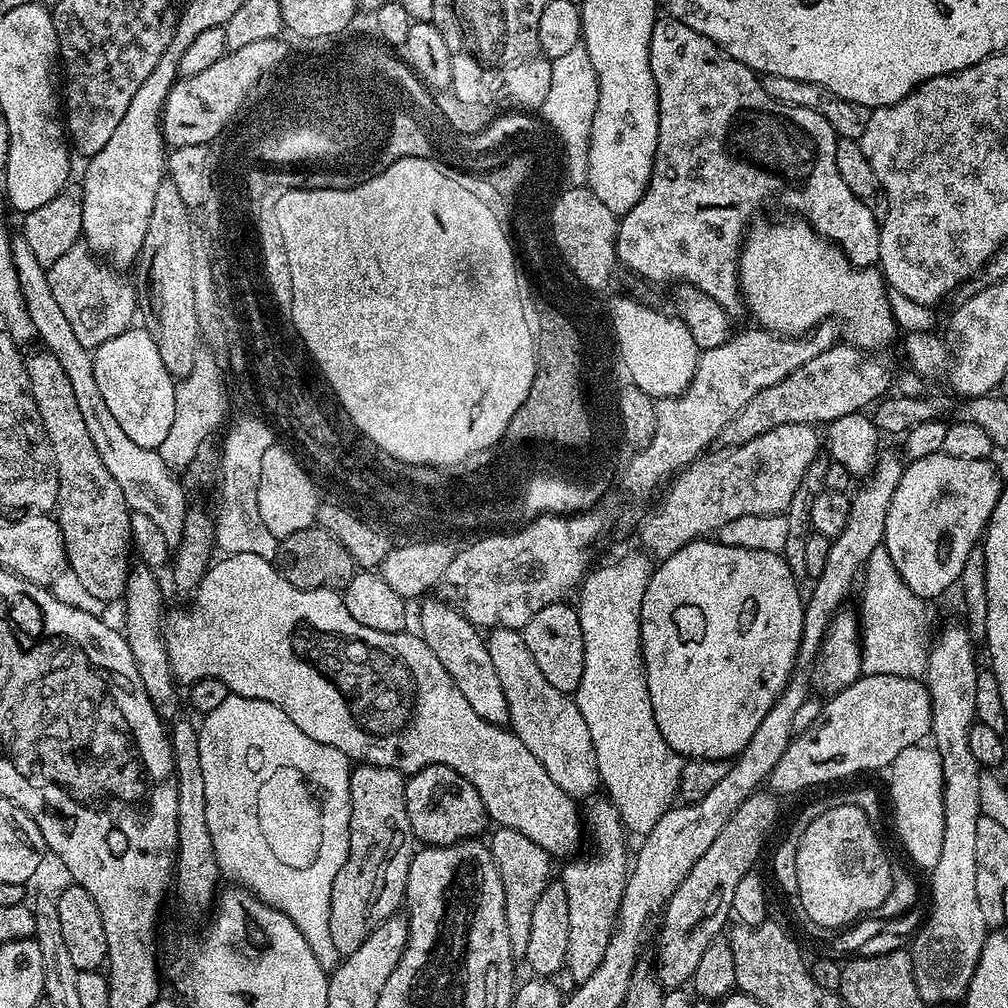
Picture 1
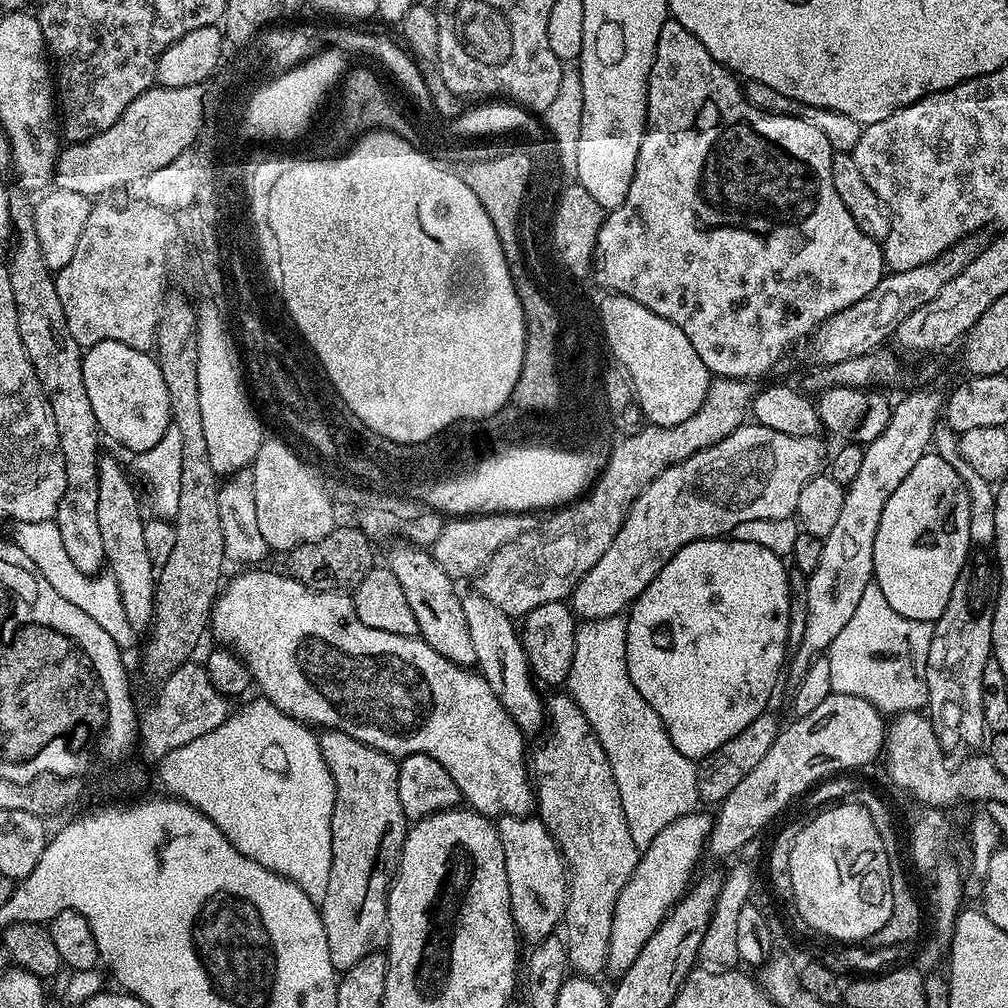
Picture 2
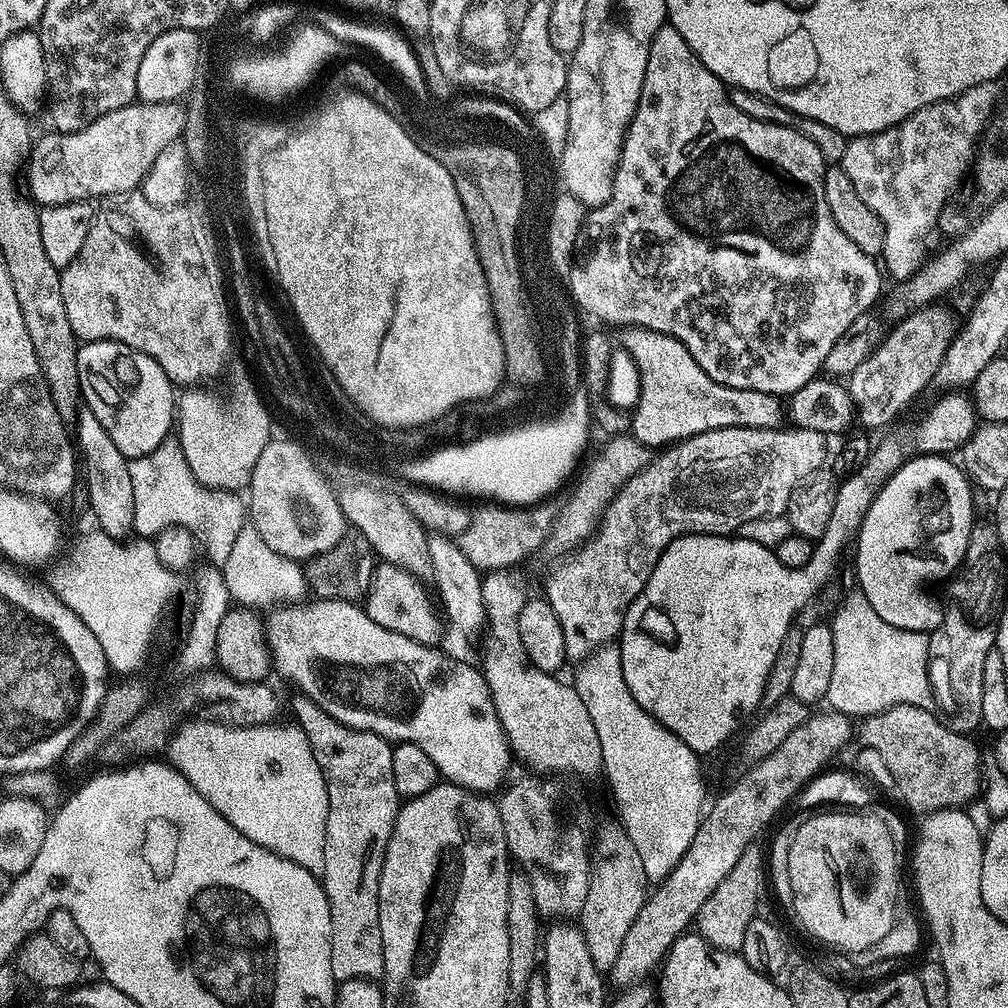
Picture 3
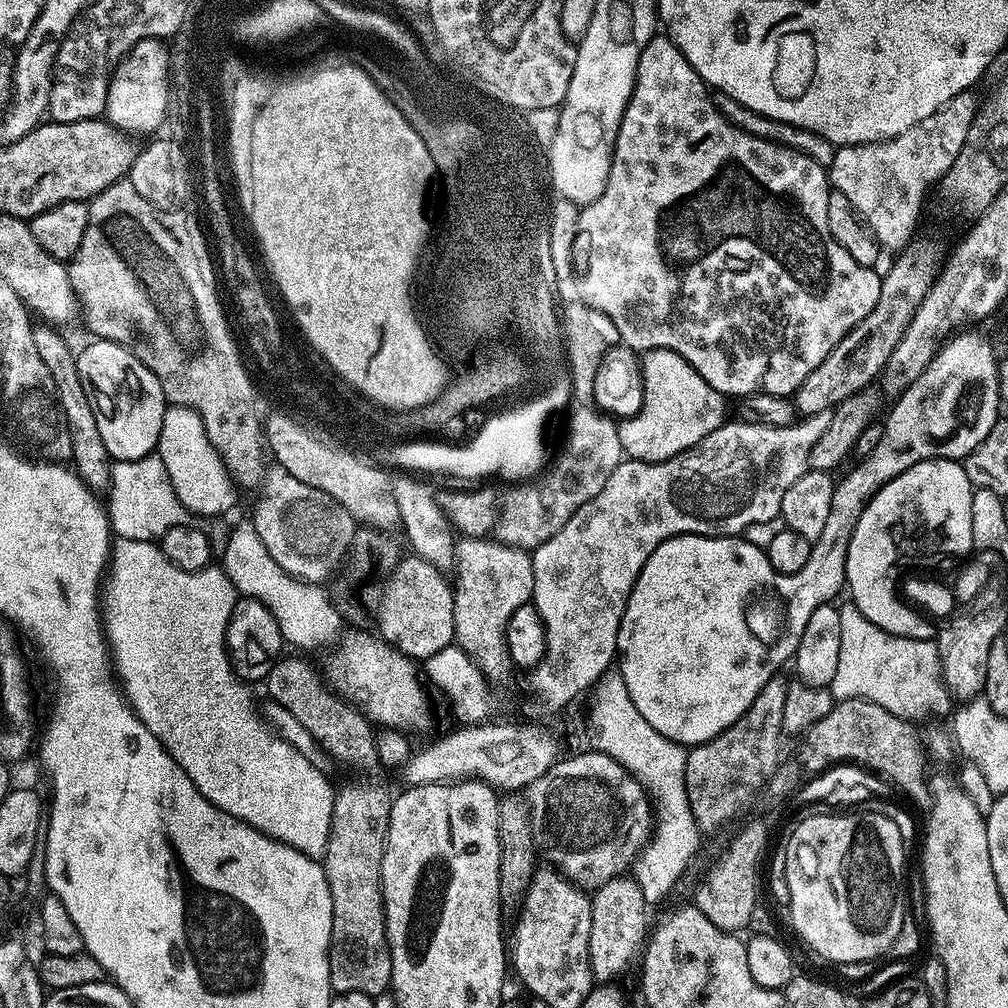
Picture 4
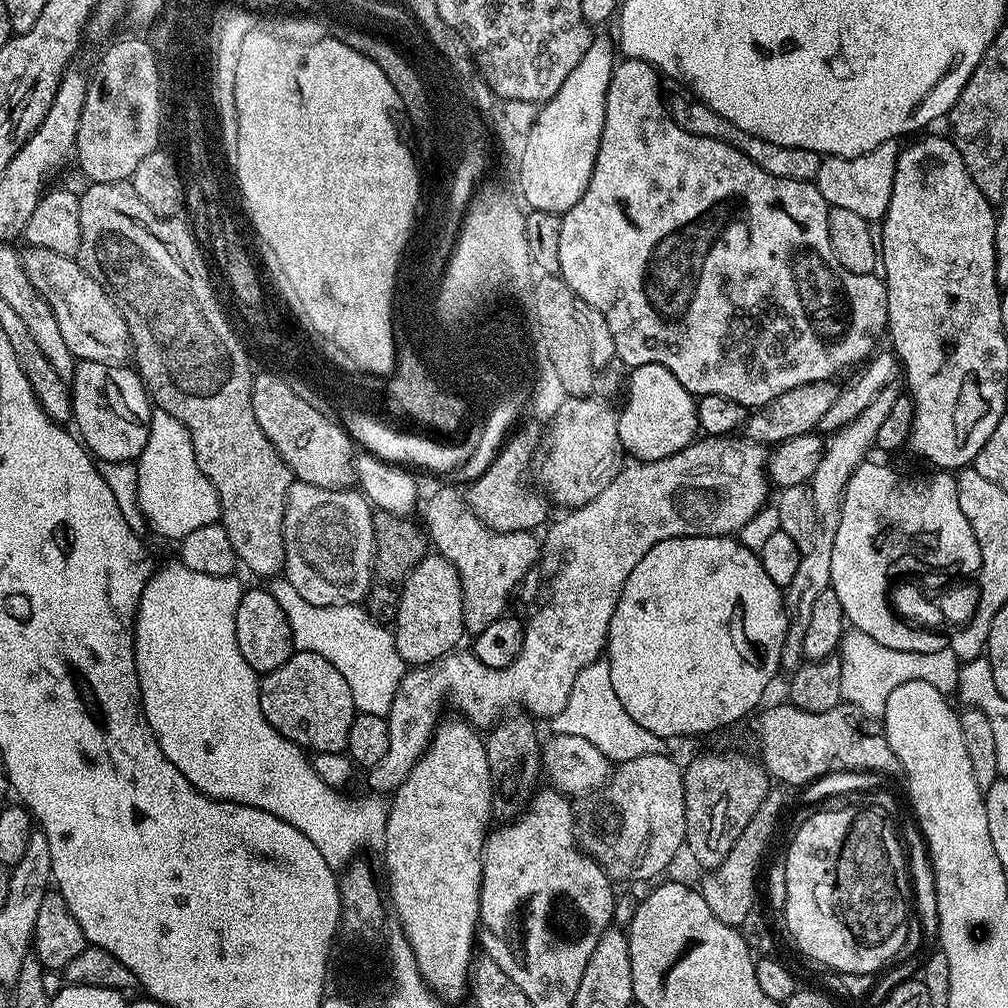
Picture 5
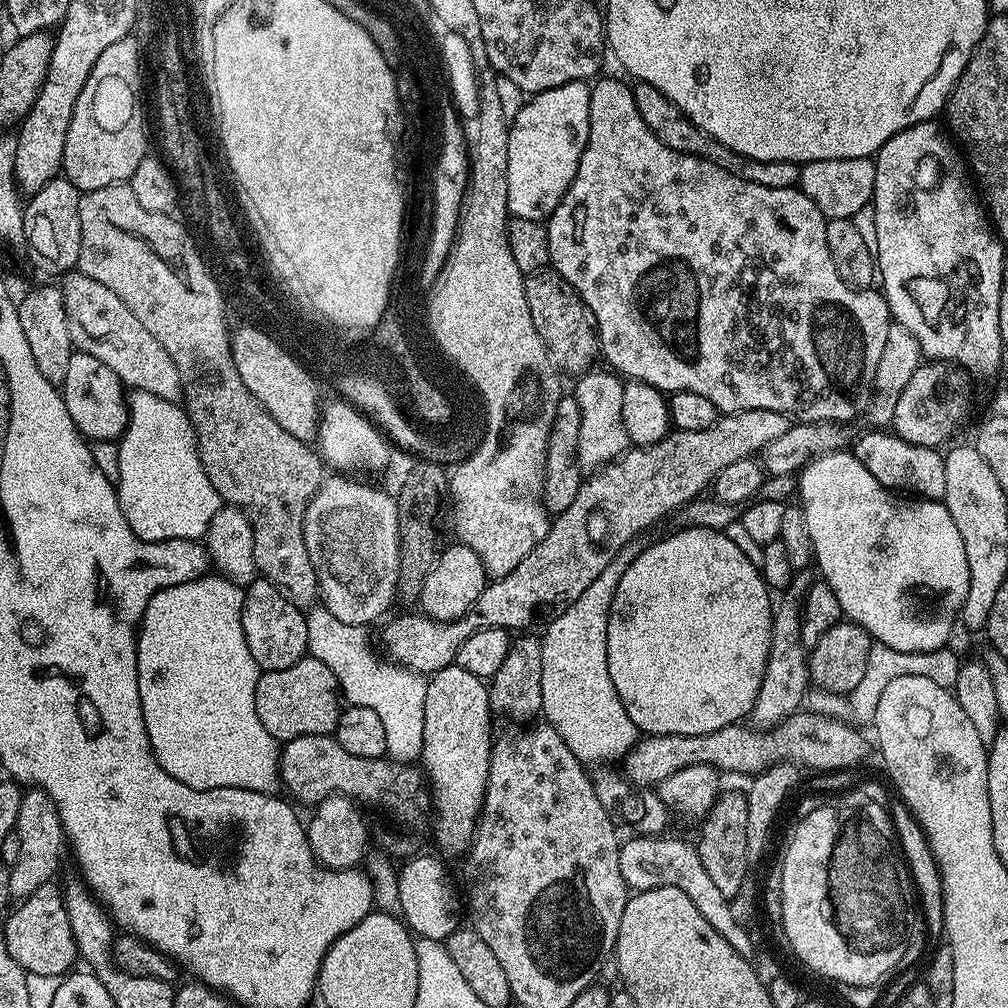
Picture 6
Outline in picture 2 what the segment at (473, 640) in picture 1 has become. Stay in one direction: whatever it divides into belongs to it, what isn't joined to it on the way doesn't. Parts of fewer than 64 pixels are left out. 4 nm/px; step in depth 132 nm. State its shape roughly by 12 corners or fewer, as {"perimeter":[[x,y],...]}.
{"perimeter":[[398,542],[398,578],[419,639],[475,665],[457,585],[427,547]]}

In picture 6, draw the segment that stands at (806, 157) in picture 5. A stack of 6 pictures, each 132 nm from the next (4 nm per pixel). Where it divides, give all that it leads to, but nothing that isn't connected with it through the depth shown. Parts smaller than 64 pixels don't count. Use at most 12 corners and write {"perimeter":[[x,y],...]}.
{"perimeter":[[631,85],[642,122],[666,146],[758,186],[794,188],[801,165],[734,154],[654,86]]}

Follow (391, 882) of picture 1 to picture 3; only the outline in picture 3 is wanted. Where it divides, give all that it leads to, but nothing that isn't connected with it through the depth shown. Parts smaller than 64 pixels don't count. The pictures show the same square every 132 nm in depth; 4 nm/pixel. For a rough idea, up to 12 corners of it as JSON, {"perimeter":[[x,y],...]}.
{"perimeter":[[296,694],[326,782],[330,970],[384,975],[393,745]]}

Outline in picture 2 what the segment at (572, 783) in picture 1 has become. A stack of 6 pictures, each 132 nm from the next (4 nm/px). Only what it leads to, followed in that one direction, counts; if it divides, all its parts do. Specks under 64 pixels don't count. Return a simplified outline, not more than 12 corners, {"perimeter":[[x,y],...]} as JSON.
{"perimeter":[[461,595],[478,671],[521,732],[539,733],[536,693],[513,617]]}

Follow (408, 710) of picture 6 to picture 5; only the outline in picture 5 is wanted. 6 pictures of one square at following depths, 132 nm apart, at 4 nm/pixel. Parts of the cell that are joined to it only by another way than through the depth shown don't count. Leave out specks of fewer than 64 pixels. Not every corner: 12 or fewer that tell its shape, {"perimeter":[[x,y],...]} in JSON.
{"perimeter":[[273,579],[293,649],[346,678],[357,713],[387,717],[406,671],[360,604],[314,606]]}

